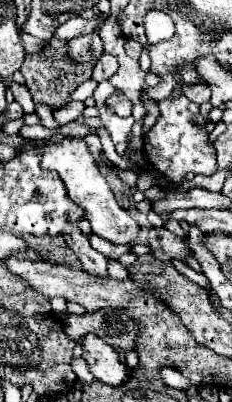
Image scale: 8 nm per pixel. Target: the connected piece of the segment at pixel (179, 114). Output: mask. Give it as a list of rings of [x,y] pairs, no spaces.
[[[180,96],[178,100],[162,100],[160,102],[160,118],[154,124],[154,128],[148,132],[144,140],[144,158],[150,168],[162,174],[164,180],[180,186],[186,180],[186,174],[214,174],[216,168],[216,156],[214,146],[208,142],[206,130],[194,122],[198,116],[200,106],[186,96]]]

